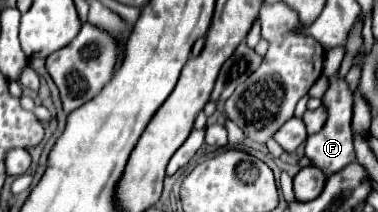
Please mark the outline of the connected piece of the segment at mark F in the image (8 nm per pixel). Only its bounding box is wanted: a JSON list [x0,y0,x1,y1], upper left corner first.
[305,76,355,176]

